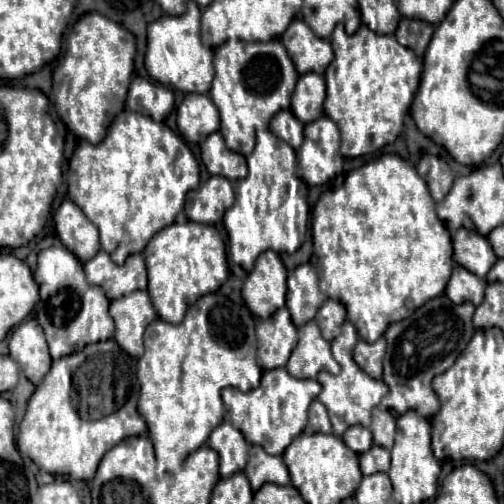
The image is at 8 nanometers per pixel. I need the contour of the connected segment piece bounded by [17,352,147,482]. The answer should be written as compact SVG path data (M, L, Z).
M83 352L69 354L53 362L49 374L43 382L35 388L29 404L27 404L25 418L19 426L17 448L21 454L29 456L41 470L49 474L67 474L75 480L93 480L97 466L105 452L111 446L119 444L123 438L139 436L147 432L145 420L137 412L137 400L131 398L123 408L99 420L84 420L71 406L71 374L73 370L84 362L86 355Z

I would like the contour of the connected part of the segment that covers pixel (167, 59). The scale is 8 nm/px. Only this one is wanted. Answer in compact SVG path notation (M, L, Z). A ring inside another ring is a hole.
M187 2L187 10L183 16L161 16L159 20L149 24L145 68L152 80L177 88L181 92L209 92L209 86L213 82L213 50L201 44L199 18L201 10L197 8L197 4Z

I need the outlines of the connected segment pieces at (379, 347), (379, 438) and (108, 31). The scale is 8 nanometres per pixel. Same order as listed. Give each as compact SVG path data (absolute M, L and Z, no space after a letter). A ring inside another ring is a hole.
M379 338L377 342L357 342L355 358L357 364L371 376L381 380L383 374L383 354L385 354L385 338Z
M375 408L371 414L373 414L373 420L369 430L373 434L373 442L377 446L391 450L395 440L395 416L385 408Z
M97 12L81 16L73 26L63 60L53 72L53 96L57 114L75 136L91 144L99 144L105 138L109 124L125 108L135 52L135 36Z

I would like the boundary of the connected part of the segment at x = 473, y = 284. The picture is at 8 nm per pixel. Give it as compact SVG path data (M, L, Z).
M455 266L453 274L447 282L445 294L449 296L449 300L453 304L471 302L471 304L479 306L483 302L483 294L485 294L485 282L481 278L477 278L475 274L469 274L469 270L465 270L463 266Z

